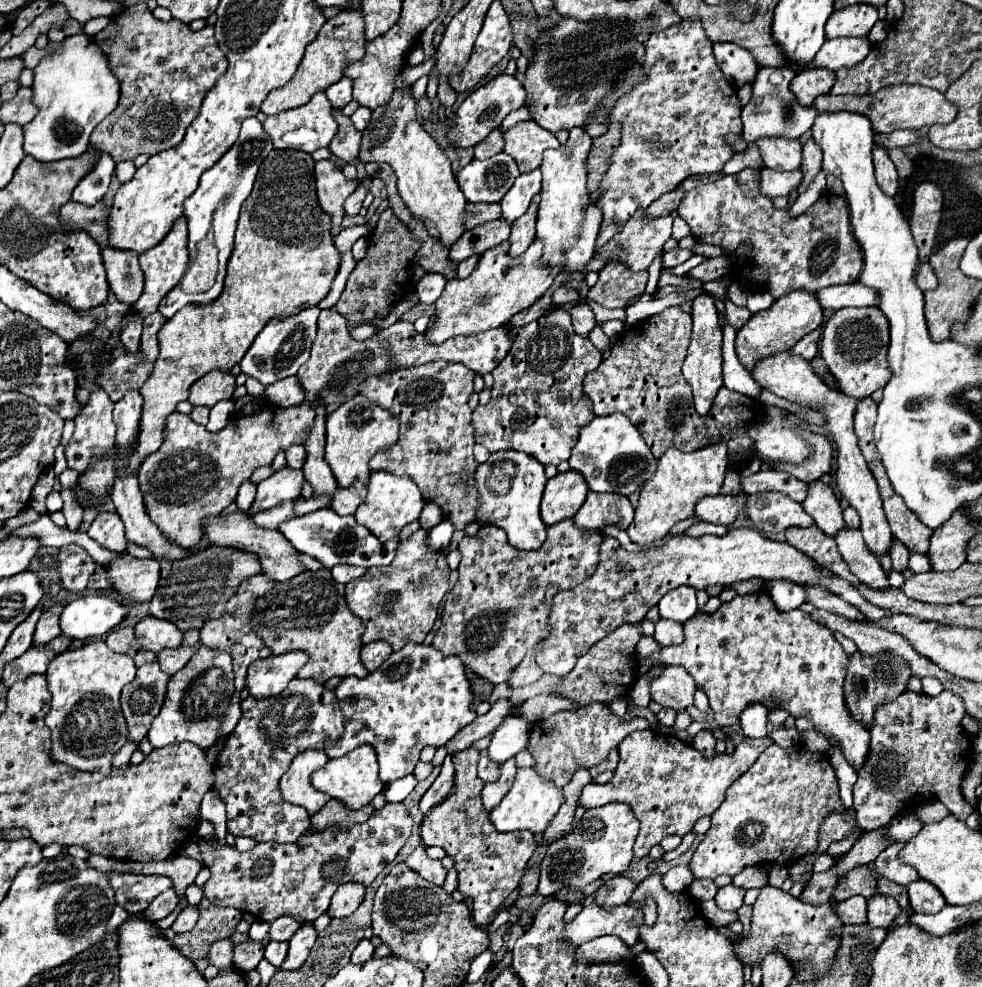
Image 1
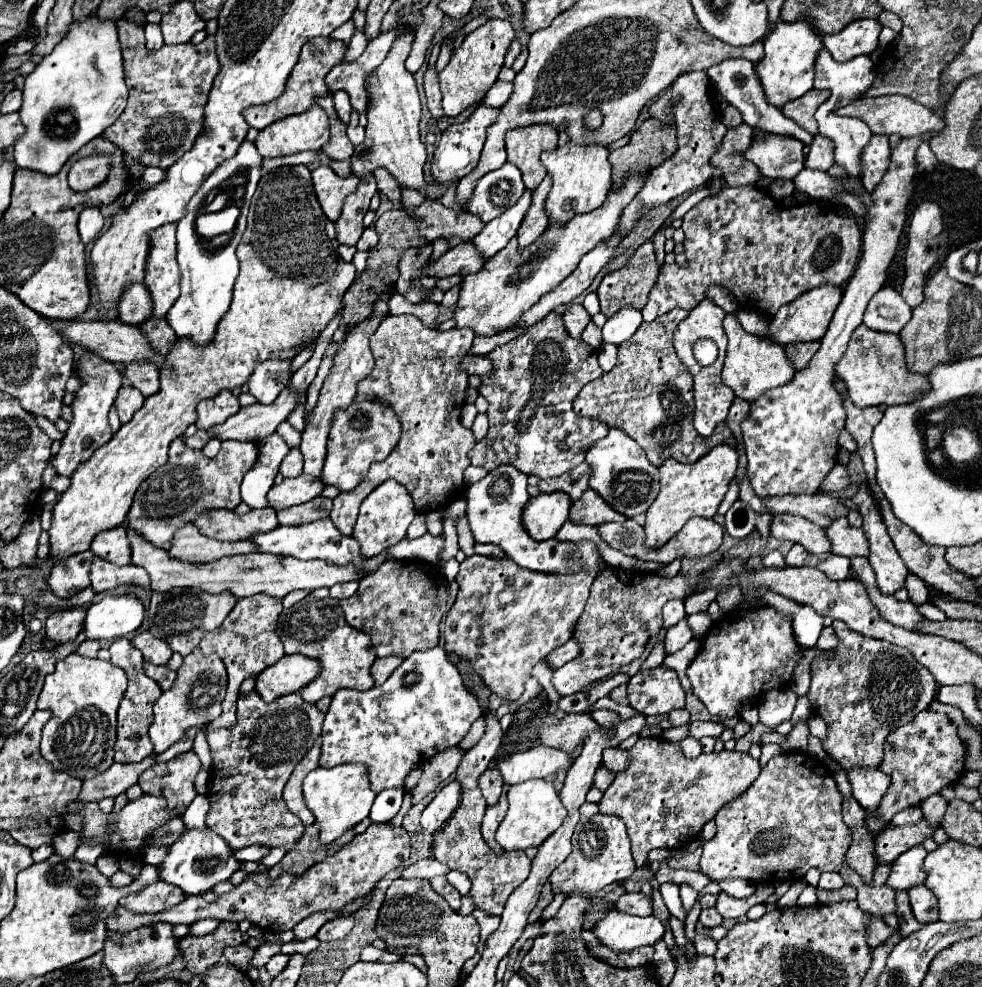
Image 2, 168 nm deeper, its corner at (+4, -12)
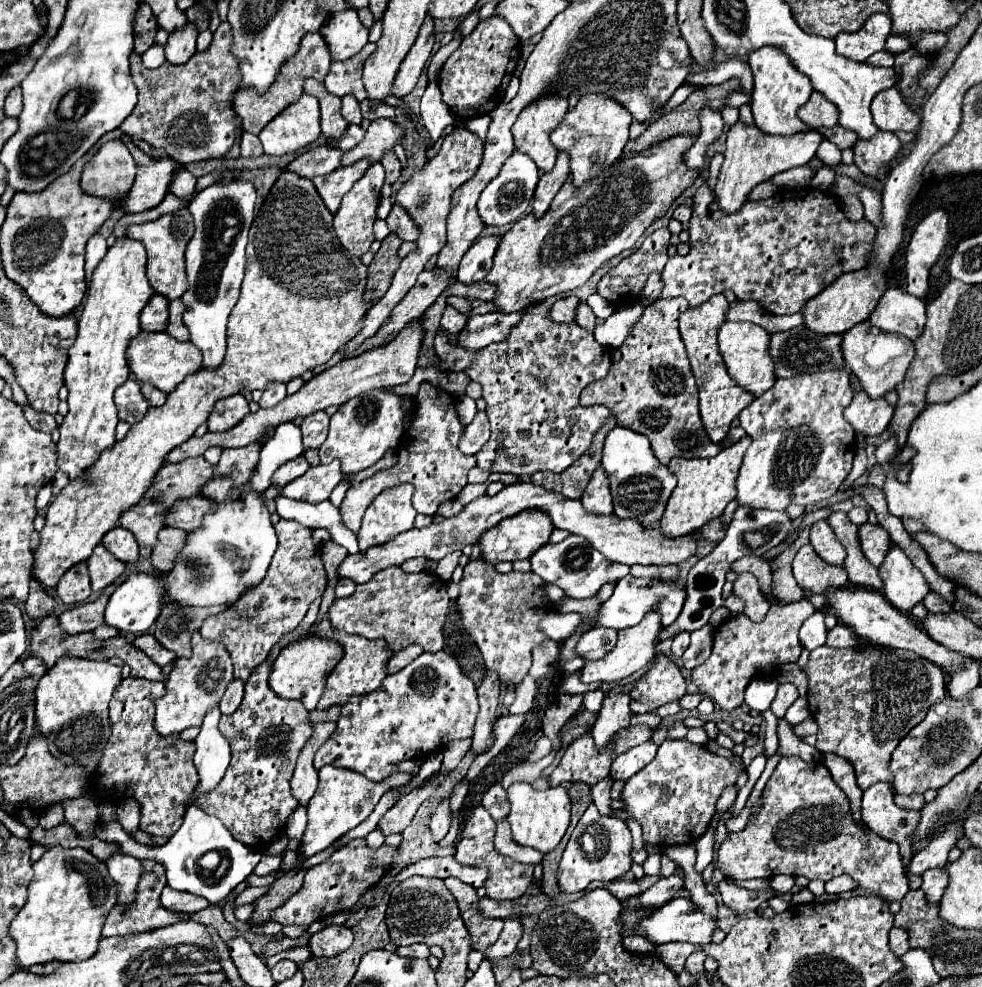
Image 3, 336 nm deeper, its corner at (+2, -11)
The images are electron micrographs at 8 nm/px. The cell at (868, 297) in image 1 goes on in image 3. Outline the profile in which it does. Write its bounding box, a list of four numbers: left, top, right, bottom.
[869,289,925,341]

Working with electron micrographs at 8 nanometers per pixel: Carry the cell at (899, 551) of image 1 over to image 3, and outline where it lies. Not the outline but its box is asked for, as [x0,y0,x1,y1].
[923,591,953,613]

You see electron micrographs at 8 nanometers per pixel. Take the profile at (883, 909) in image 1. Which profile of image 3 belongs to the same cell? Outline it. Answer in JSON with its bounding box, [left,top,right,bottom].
[717,757,909,901]

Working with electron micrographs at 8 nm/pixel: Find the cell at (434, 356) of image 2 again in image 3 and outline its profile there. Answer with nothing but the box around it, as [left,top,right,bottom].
[341,383,477,533]

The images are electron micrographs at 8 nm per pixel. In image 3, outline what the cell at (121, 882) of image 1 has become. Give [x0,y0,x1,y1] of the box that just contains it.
[161,887,209,913]

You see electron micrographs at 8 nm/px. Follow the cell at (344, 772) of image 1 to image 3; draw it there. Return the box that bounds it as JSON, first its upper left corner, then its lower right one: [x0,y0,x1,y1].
[301,765,415,857]

